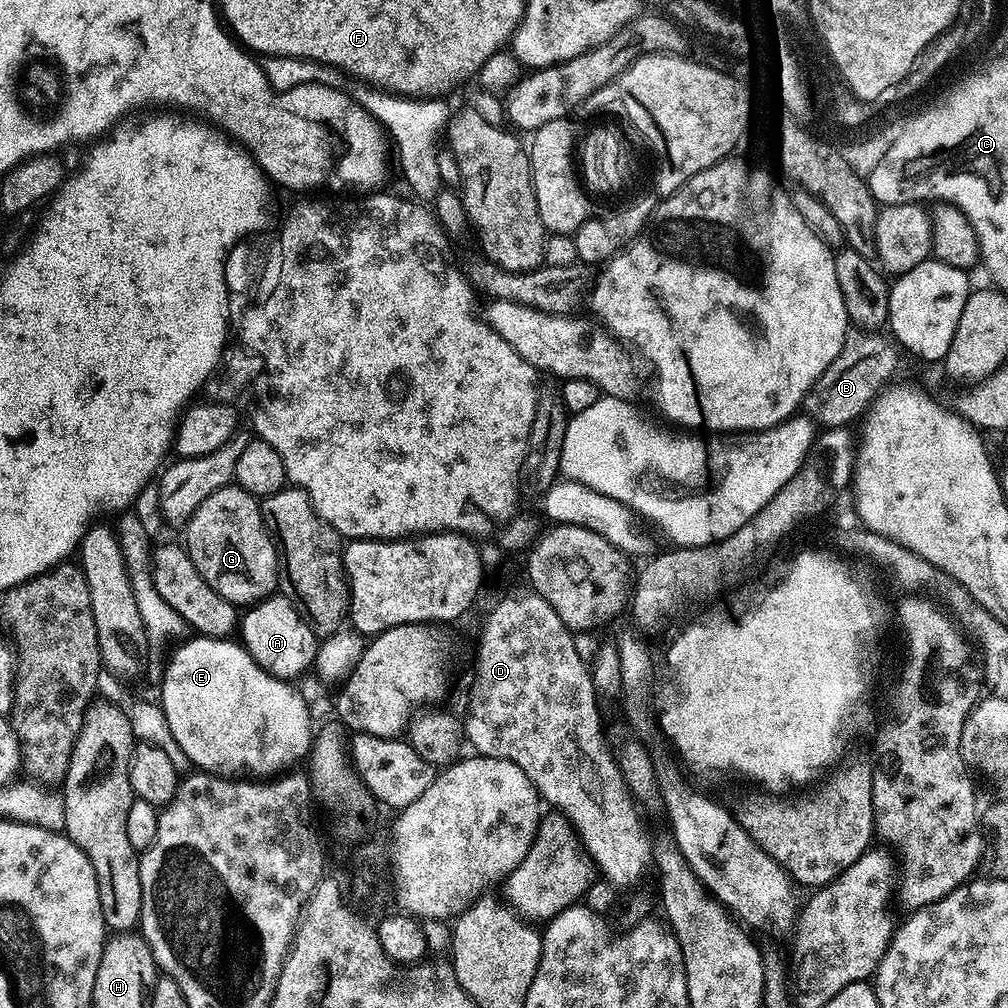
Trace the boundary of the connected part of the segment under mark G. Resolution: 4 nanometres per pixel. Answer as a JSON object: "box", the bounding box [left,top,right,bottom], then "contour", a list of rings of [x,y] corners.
{"box":[184,484,279,608],"contour":[[[235,484],[220,487],[204,499],[184,527],[184,547],[207,584],[238,608],[248,608],[273,595],[279,583],[279,552],[261,518],[259,499]]]}

